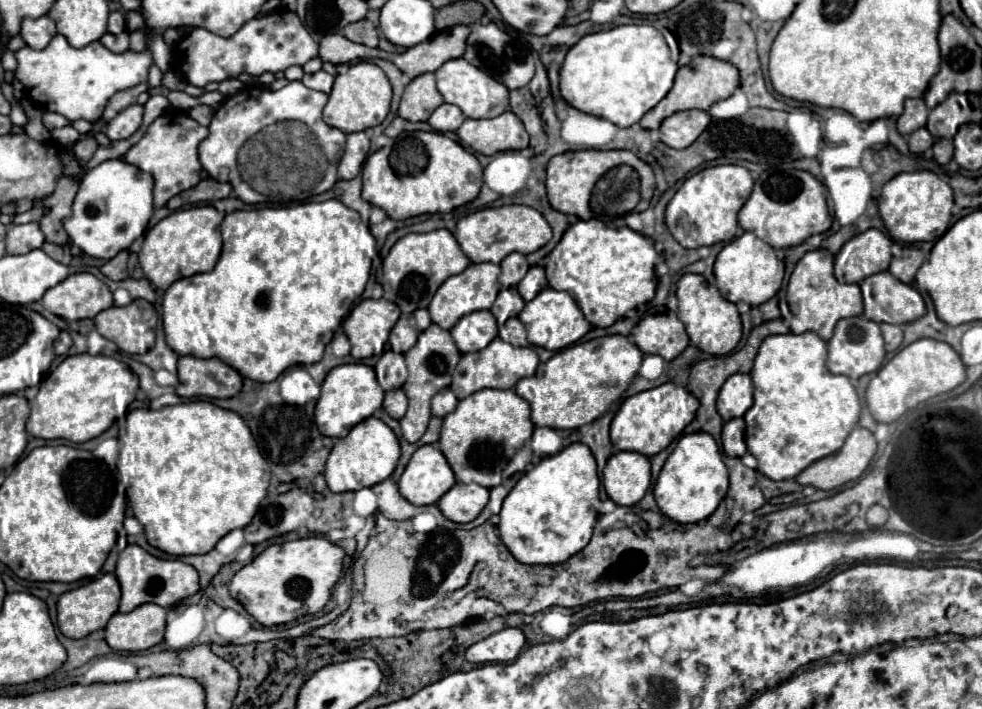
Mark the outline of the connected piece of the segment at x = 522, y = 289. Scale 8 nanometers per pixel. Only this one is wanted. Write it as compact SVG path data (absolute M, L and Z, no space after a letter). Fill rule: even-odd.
M531 266L527 276L519 282L519 294L523 296L523 300L533 300L543 288L547 288L547 278L545 278L545 270L541 266Z

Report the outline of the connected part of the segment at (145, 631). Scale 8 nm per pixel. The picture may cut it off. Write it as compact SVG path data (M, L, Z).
M153 602L137 606L127 614L117 612L105 628L105 640L113 650L121 652L147 650L163 640L165 616L167 610Z

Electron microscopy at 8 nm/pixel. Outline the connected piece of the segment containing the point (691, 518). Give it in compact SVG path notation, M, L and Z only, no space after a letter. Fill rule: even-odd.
M693 432L679 438L675 450L669 454L657 482L655 500L659 510L675 522L695 524L709 518L723 500L729 486L727 466L723 464L715 438L707 432Z

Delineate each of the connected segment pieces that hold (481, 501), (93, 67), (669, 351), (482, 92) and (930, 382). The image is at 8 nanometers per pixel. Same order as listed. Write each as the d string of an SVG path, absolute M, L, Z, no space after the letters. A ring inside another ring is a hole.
M457 482L447 494L441 496L437 502L439 510L443 512L445 518L453 522L471 522L479 516L479 512L485 508L489 500L489 490L471 482L471 484L461 484Z
M61 34L53 36L43 50L23 46L15 52L15 56L19 62L15 78L23 82L27 96L39 108L57 112L69 122L79 118L85 118L87 122L99 120L107 100L119 90L127 90L145 82L149 66L153 66L153 58L147 48L143 52L127 50L123 54L113 54L101 42L91 42L85 48L73 48Z
M663 310L641 318L631 334L633 342L645 354L659 354L665 360L677 358L689 346L685 326L673 310Z
M455 58L445 62L437 72L437 90L443 100L461 108L467 118L495 118L509 108L509 90L505 84L497 82L493 76L477 70L477 66L465 62L465 58Z
M921 338L897 352L869 382L867 408L877 422L895 422L917 404L957 388L965 380L965 364L961 356L947 344L933 338Z

